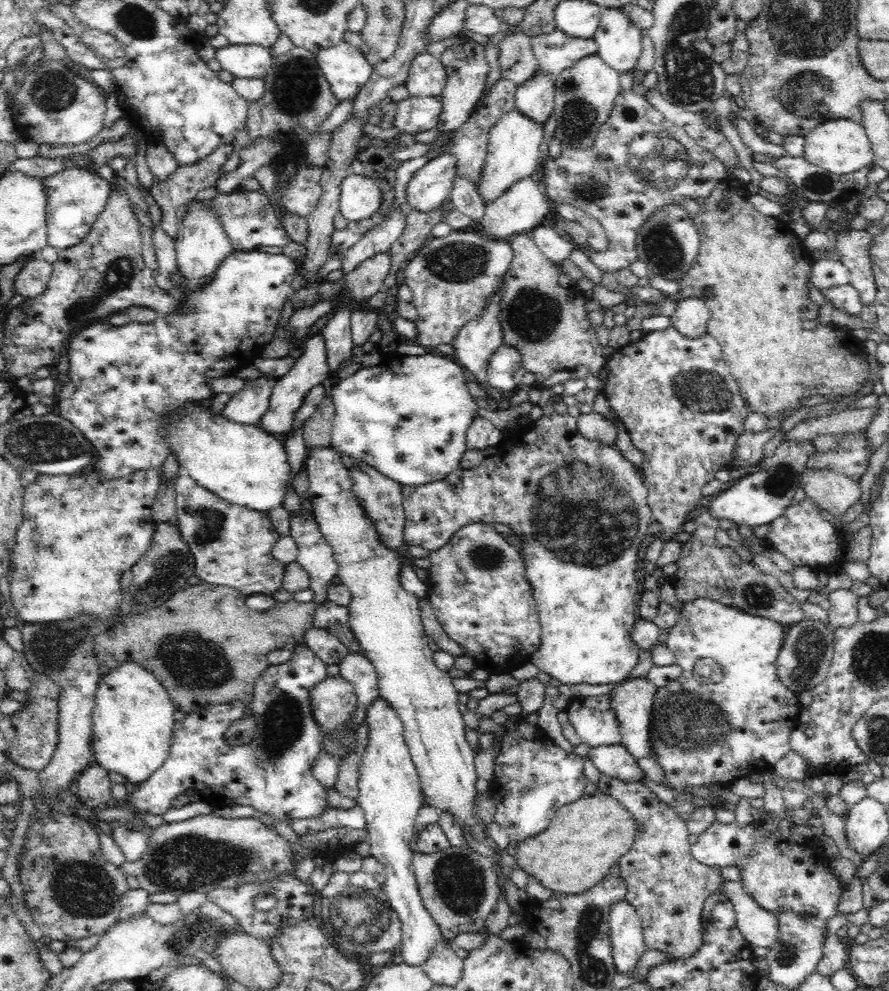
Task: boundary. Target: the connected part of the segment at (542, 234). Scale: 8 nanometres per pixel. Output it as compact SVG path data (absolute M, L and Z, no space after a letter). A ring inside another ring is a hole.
M544 225L532 229L531 233L537 247L540 248L548 259L558 265L558 272L562 275L561 262L569 258L571 250L574 248L572 243L570 243L570 238L560 236L554 228Z

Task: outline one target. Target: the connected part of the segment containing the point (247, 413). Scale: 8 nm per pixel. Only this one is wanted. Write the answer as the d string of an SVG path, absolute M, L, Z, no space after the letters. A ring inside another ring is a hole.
M271 377L248 379L240 392L231 395L221 415L237 424L257 425L268 410L274 385L275 380Z

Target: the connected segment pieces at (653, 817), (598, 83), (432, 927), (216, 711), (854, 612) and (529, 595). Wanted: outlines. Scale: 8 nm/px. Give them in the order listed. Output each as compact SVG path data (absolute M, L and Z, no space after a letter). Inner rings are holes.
M602 775L597 788L599 792L608 794L610 796L613 796L616 800L619 800L620 804L624 805L624 808L627 808L630 811L630 814L633 814L636 822L640 822L640 830L637 830L636 832L635 841L631 846L630 852L627 852L626 854L624 854L624 856L621 856L617 864L621 871L620 876L627 884L626 900L627 902L630 902L630 905L633 908L636 908L636 912L640 917L643 928L643 941L645 942L646 948L666 953L666 955L668 955L668 958L666 958L666 960L668 961L683 959L692 956L702 946L702 935L704 934L704 932L701 931L701 916L704 909L704 904L706 904L706 900L708 900L708 898L712 896L711 894L714 891L718 891L718 888L720 888L720 884L722 884L722 882L725 882L726 880L720 873L720 867L706 866L705 864L698 862L692 856L691 845L688 841L688 836L690 836L691 832L688 830L687 824L684 820L681 819L681 816L668 803L660 801L654 794L654 792L648 786L644 785L644 782L623 781L619 778L612 778L611 776Z
M598 53L581 58L555 78L555 107L552 115L557 124L553 137L560 141L561 146L590 149L594 145L600 126L608 120L614 108L616 96L623 92L618 78L618 72L610 68Z
M379 697L370 704L366 721L369 739L359 765L359 794L355 800L366 817L370 854L385 868L385 882L382 886L388 903L397 912L401 922L403 937L397 952L404 963L422 966L430 952L442 944L444 937L440 927L424 907L416 875L412 874L410 868L415 850L410 847L410 840L414 836L415 818L424 805L420 779L404 739L403 722L396 709Z
M300 639L300 642L296 644L295 650L292 653L292 656L288 662L284 662L284 665L272 666L270 665L267 670L264 670L264 673L256 679L253 700L250 703L242 703L242 701L232 701L227 704L212 704L212 706L208 706L206 708L202 708L200 711L188 714L181 721L176 721L173 726L173 733L171 738L170 752L169 758L156 770L152 777L146 779L143 783L140 783L134 790L130 790L127 803L131 806L135 806L137 810L141 810L142 812L148 814L164 814L170 807L170 802L176 798L176 796L180 796L180 794L184 793L188 788L193 788L197 797L207 802L209 805L213 807L220 807L225 805L234 805L234 804L242 804L242 806L252 806L258 810L258 812L262 812L262 814L269 814L274 819L278 819L278 821L286 821L289 824L290 819L307 819L314 818L318 816L324 808L326 808L327 797L327 788L316 778L313 776L313 767L316 763L317 757L320 755L320 751L323 743L323 734L321 730L318 728L317 722L314 720L312 716L312 708L310 707L311 702L311 694L312 690L316 687L316 684L319 684L321 680L324 680L327 675L328 665L326 665L318 656L307 646L307 644ZM242 715L252 715L254 719L256 719L256 730L254 730L254 740L248 744L248 746L234 746L234 748L228 748L226 746L226 741L224 740L224 732L226 732L226 728L234 722L234 720L238 720L238 718L242 718Z
M850 589L833 590L827 596L831 607L827 610L829 624L835 628L849 628L858 621L858 597Z
M470 523L457 530L442 548L430 551L431 566L428 569L427 599L435 612L441 628L460 643L466 656L476 662L476 667L490 673L512 672L529 662L529 658L540 648L541 625L532 585L526 579L526 567L520 548L506 541L490 523Z

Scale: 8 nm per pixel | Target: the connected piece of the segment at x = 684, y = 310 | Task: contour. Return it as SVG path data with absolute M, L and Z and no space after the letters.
M699 298L680 299L677 301L674 314L669 319L680 334L698 338L707 333L710 307Z

